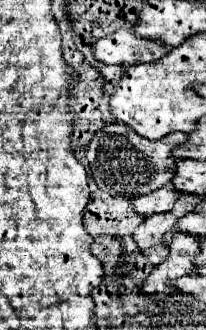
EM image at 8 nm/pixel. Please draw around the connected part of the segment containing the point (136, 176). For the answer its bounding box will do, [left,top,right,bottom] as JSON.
[86,123,186,197]

